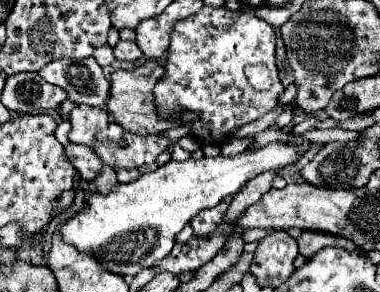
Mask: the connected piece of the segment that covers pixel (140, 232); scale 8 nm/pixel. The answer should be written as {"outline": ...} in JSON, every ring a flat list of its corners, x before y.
{"outline":[[271,142,257,150,243,150,241,154,235,154,235,156,219,154,215,158,199,158,199,160,189,158,185,162,171,160,165,166,157,168,155,172,141,174,139,180,135,180,131,184,117,184,117,188,107,196,93,192,89,198,89,206,85,210,77,212,73,218,69,218,61,226,63,240,67,244,73,244,75,248,79,248,81,252,91,250,95,254,97,262,103,264,103,268,107,268,109,272,115,272,121,276,135,276,137,272,153,266,153,262,165,258,171,252,171,248,175,244,175,236,183,230,185,224,189,224,189,220,193,216,197,216,199,210,211,208,211,206,219,204,223,198,237,194,249,180,253,180,261,172,281,170,289,164,295,164,305,152,311,150,311,146,313,144,295,146,295,144,287,144,287,142]]}

